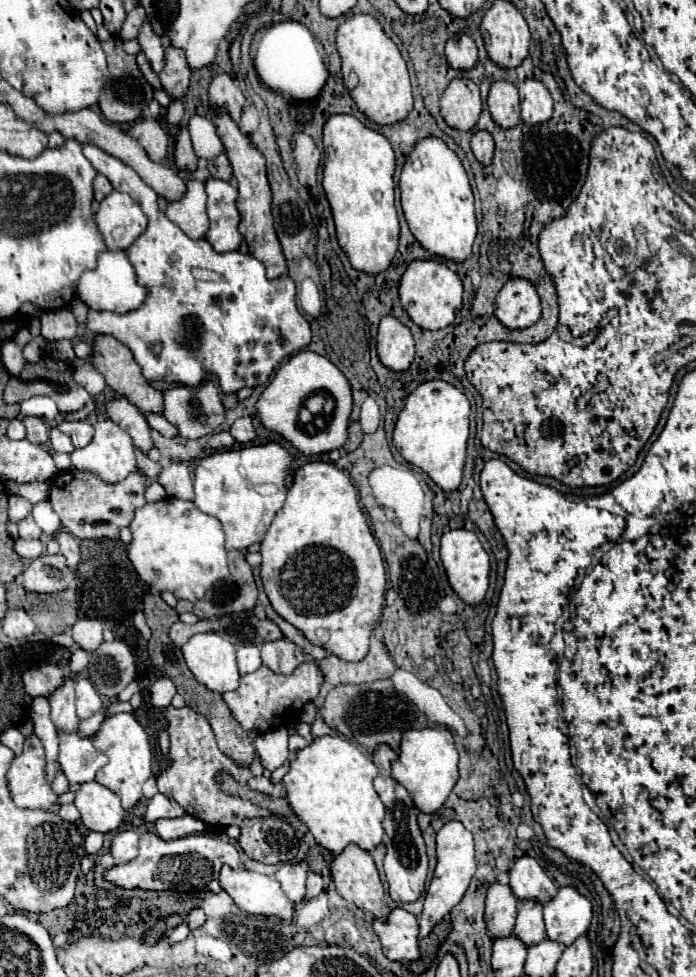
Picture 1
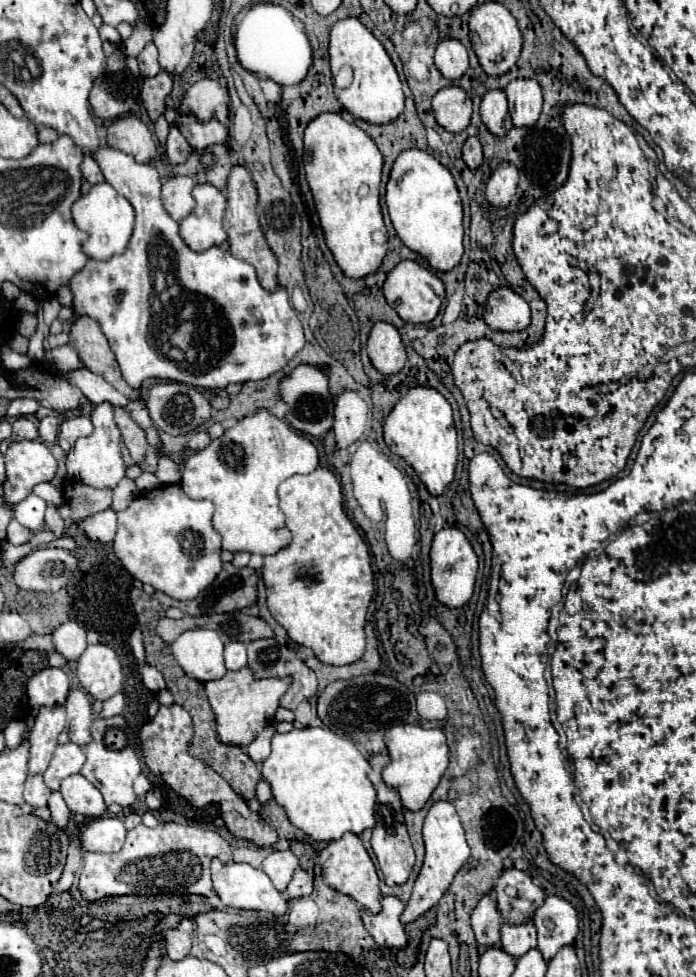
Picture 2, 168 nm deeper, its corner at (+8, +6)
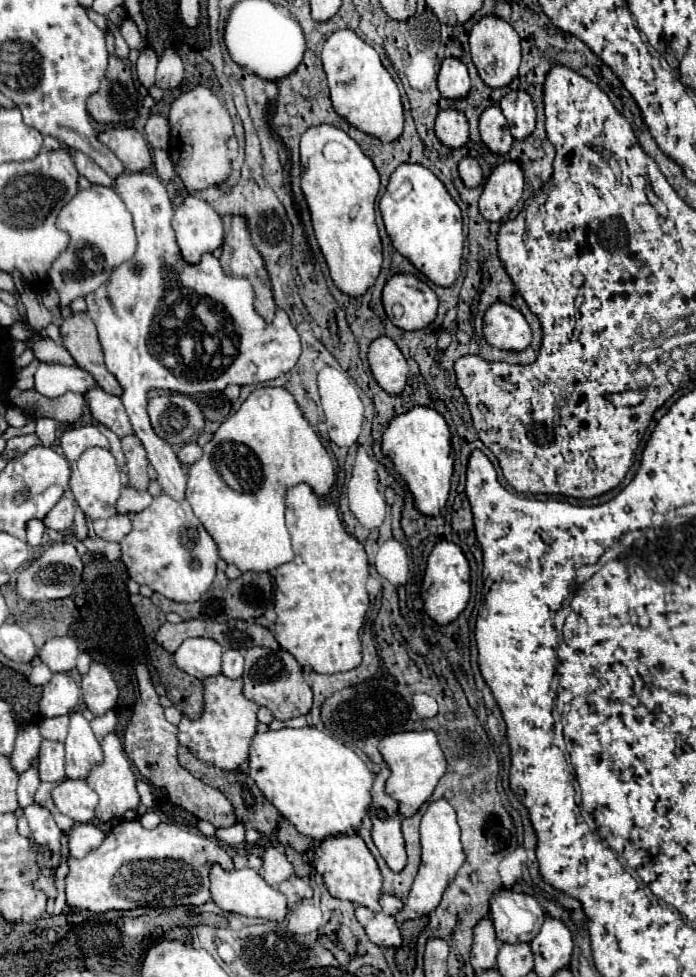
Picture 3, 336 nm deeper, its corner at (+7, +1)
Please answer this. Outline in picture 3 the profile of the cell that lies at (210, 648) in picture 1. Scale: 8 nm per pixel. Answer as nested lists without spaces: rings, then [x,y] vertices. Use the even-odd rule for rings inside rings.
[[[191,637],[181,643],[175,651],[175,663],[181,671],[207,679],[213,675],[221,675],[221,655],[223,647],[209,637]]]

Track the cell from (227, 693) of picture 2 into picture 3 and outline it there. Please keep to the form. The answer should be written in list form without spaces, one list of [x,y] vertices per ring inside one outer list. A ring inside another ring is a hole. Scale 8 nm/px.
[[[225,675],[207,677],[205,685],[205,711],[191,725],[179,725],[179,743],[189,747],[193,755],[197,755],[205,763],[213,763],[219,769],[237,769],[247,757],[253,735],[257,733],[257,711],[259,705],[245,699],[243,695],[243,679],[229,679]]]

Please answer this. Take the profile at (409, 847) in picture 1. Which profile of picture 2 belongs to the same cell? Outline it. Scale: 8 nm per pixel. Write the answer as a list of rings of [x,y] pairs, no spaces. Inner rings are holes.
[[[376,754],[376,756],[370,756],[370,766],[372,766],[372,772],[370,772],[370,780],[378,792],[378,806],[374,806],[374,818],[376,818],[376,826],[372,830],[372,850],[378,858],[378,864],[380,864],[380,870],[384,872],[384,878],[386,878],[386,884],[388,886],[398,886],[398,884],[404,884],[408,880],[408,874],[414,866],[414,850],[412,850],[412,842],[410,842],[410,836],[406,832],[406,824],[404,824],[404,812],[402,812],[402,804],[400,804],[400,796],[396,790],[392,790],[390,786],[384,784],[382,780],[382,770],[384,766],[390,762],[388,754]]]

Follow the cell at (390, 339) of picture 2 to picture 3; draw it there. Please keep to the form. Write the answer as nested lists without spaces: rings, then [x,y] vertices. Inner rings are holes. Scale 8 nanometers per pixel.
[[[381,335],[377,337],[367,353],[369,367],[373,371],[375,381],[387,391],[387,393],[401,393],[407,381],[407,361],[393,339]]]

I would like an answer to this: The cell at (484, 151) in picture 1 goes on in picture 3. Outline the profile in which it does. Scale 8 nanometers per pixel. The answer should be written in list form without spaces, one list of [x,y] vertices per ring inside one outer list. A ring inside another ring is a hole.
[[[463,157],[459,161],[459,175],[467,187],[477,187],[483,183],[483,171],[473,157]]]

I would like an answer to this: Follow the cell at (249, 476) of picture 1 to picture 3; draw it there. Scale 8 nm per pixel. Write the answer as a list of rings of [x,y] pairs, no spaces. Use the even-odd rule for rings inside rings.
[[[263,387],[263,389],[255,389],[247,401],[241,405],[241,409],[231,415],[213,435],[213,439],[203,447],[203,457],[199,461],[195,461],[191,467],[189,467],[189,483],[187,483],[187,501],[191,503],[193,507],[193,513],[199,517],[199,521],[203,523],[203,527],[209,531],[209,535],[215,539],[217,547],[219,547],[219,557],[231,565],[237,565],[241,571],[273,571],[275,567],[283,565],[283,563],[289,563],[293,561],[293,547],[291,547],[291,539],[289,539],[289,533],[287,533],[287,525],[285,525],[285,505],[283,505],[283,493],[287,487],[291,485],[297,485],[297,483],[309,483],[315,493],[319,495],[327,495],[331,491],[331,485],[335,481],[336,467],[334,461],[331,461],[329,457],[330,453],[327,453],[327,449],[321,445],[319,441],[319,435],[315,433],[315,429],[303,419],[293,395],[289,391],[285,391],[283,387]]]

